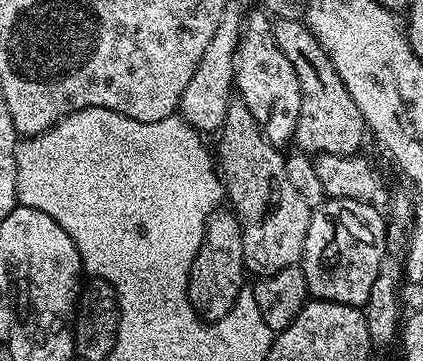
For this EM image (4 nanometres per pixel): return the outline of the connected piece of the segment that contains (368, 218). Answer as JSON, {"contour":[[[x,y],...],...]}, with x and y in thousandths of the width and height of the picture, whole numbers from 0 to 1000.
{"contour":[[[775,548],[754,576],[738,582],[730,596],[726,662],[716,684],[716,706],[707,726],[721,753],[726,795],[733,814],[754,834],[790,834],[813,845],[861,850],[868,817],[877,817],[877,795],[887,773],[896,773],[896,740],[910,715],[910,629],[915,601],[908,587],[891,582],[889,565],[851,557],[849,551]]]}

